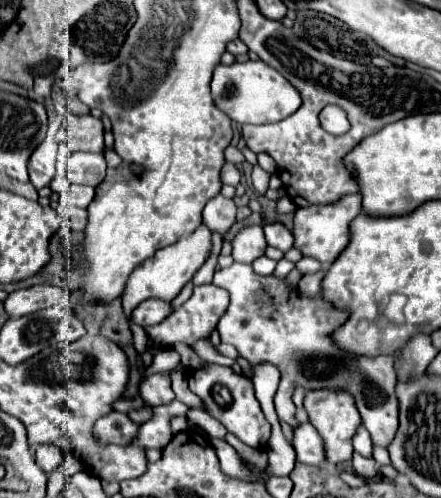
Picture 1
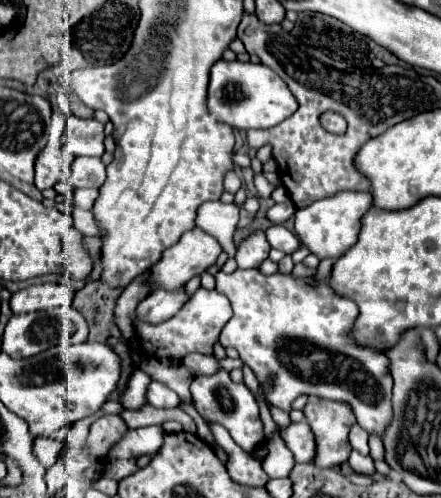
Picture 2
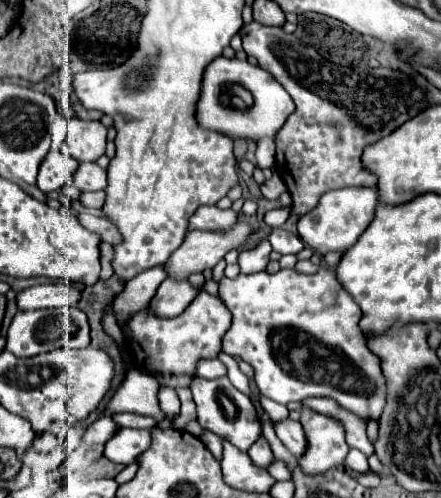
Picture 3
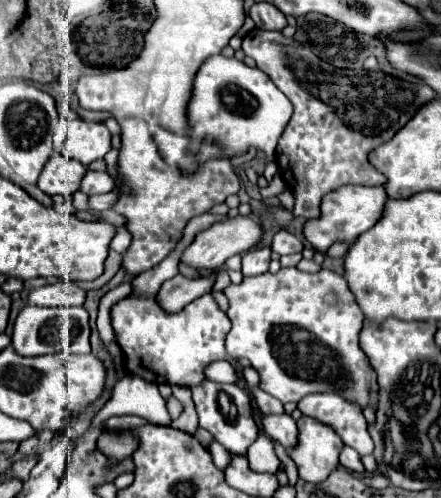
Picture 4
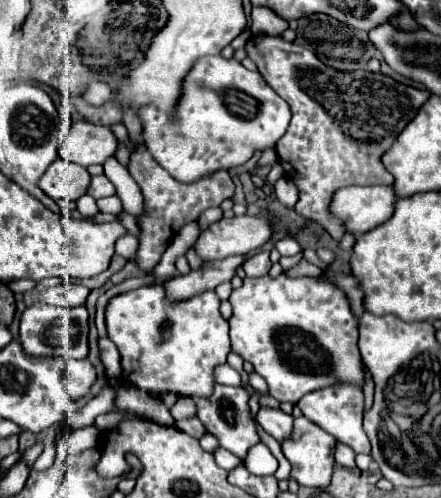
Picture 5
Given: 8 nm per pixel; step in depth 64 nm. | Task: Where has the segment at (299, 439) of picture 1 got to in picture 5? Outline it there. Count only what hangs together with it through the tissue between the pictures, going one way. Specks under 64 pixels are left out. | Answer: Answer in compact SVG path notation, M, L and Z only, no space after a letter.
M260 408L260 412L258 412L258 422L260 422L260 426L262 426L270 436L274 436L278 442L284 442L284 440L288 440L288 436L292 436L294 418L288 416L288 414L284 414L282 410Z

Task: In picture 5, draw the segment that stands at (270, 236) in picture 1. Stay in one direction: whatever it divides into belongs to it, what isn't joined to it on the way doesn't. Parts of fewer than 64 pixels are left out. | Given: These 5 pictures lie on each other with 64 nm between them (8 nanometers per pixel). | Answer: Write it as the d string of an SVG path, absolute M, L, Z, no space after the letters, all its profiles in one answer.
M284 236L284 238L276 240L274 248L276 248L282 256L294 256L294 254L302 252L302 248L300 248L300 244L298 244L298 240L296 240L294 236Z

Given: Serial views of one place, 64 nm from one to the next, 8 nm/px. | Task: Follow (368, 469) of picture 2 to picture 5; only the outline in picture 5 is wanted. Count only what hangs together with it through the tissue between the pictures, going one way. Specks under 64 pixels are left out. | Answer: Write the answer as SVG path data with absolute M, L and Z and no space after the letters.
M338 444L338 448L336 448L336 452L334 452L334 458L336 458L336 462L340 464L340 466L344 466L344 468L350 468L350 470L356 470L356 454L352 452L352 448L348 448L346 444Z

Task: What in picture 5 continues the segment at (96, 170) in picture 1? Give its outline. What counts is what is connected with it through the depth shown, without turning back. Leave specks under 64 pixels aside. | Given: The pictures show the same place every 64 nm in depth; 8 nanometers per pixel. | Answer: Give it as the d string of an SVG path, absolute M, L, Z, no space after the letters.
M100 174L100 176L92 176L92 180L90 180L90 186L88 186L88 194L92 196L92 198L100 198L100 196L112 196L116 192L116 188L114 188L114 184L104 176L104 174Z

